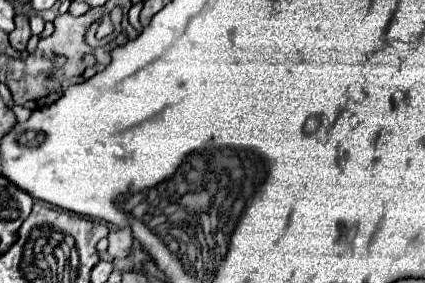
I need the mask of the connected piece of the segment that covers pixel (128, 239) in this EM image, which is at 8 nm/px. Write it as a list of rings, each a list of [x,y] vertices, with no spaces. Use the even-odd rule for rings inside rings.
[[[131,227],[117,229],[117,231],[111,231],[111,233],[109,233],[109,255],[113,255],[115,259],[117,259],[117,257],[121,257],[121,259],[127,257],[131,245],[133,245]]]

